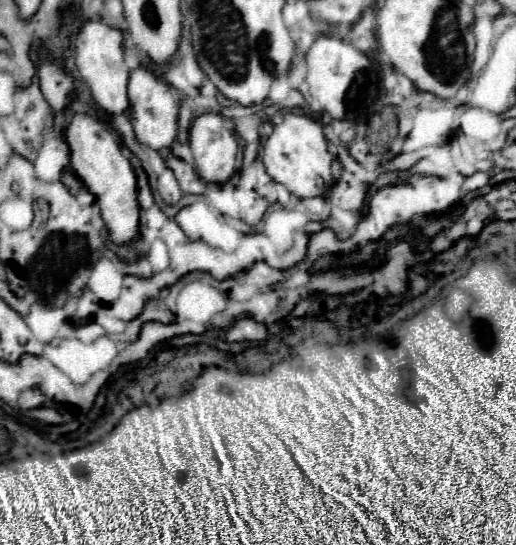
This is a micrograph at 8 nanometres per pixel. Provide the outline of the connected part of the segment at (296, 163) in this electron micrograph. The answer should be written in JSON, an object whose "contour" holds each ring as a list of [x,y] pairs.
{"contour":[[[286,114],[284,120],[274,126],[262,148],[262,164],[266,166],[266,172],[274,182],[282,184],[298,198],[322,196],[332,186],[330,162],[332,156],[326,150],[322,126],[305,114]]]}

